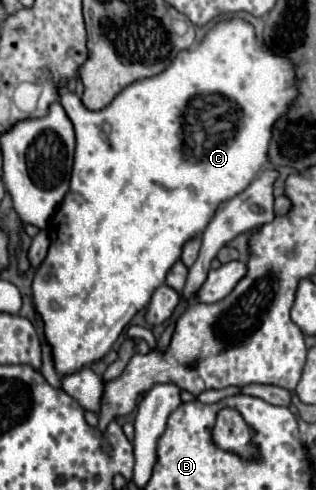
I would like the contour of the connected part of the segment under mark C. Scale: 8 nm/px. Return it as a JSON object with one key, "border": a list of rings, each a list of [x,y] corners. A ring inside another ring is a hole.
{"border":[[[242,19],[220,21],[216,27],[210,29],[210,33],[194,51],[180,51],[180,55],[172,61],[172,67],[168,67],[168,71],[154,75],[152,79],[142,79],[128,85],[102,111],[86,109],[80,97],[76,97],[76,93],[72,93],[66,85],[58,87],[58,97],[60,97],[58,101],[64,107],[76,131],[76,153],[70,177],[70,191],[66,193],[60,209],[56,211],[54,221],[50,221],[48,225],[50,249],[42,265],[36,269],[32,281],[32,303],[44,323],[44,337],[52,347],[52,361],[58,375],[76,373],[104,359],[112,349],[112,345],[116,343],[116,339],[128,327],[132,317],[148,305],[154,289],[164,283],[168,269],[180,259],[184,243],[204,231],[204,227],[210,223],[216,209],[224,201],[232,199],[252,183],[260,167],[268,161],[266,151],[268,151],[268,139],[272,137],[272,123],[276,123],[276,119],[284,115],[284,107],[288,107],[288,95],[296,95],[296,91],[292,91],[292,67],[288,67],[288,63],[284,63],[284,59],[280,59],[278,55],[272,55],[272,51],[264,51],[264,47],[256,43],[252,25],[248,25]]]}

